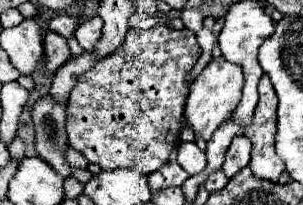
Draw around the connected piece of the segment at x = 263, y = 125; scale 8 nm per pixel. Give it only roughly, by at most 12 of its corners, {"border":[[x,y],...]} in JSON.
{"border":[[262,75],[260,101],[244,135],[250,169],[278,181],[286,169],[274,151],[278,97]]}

